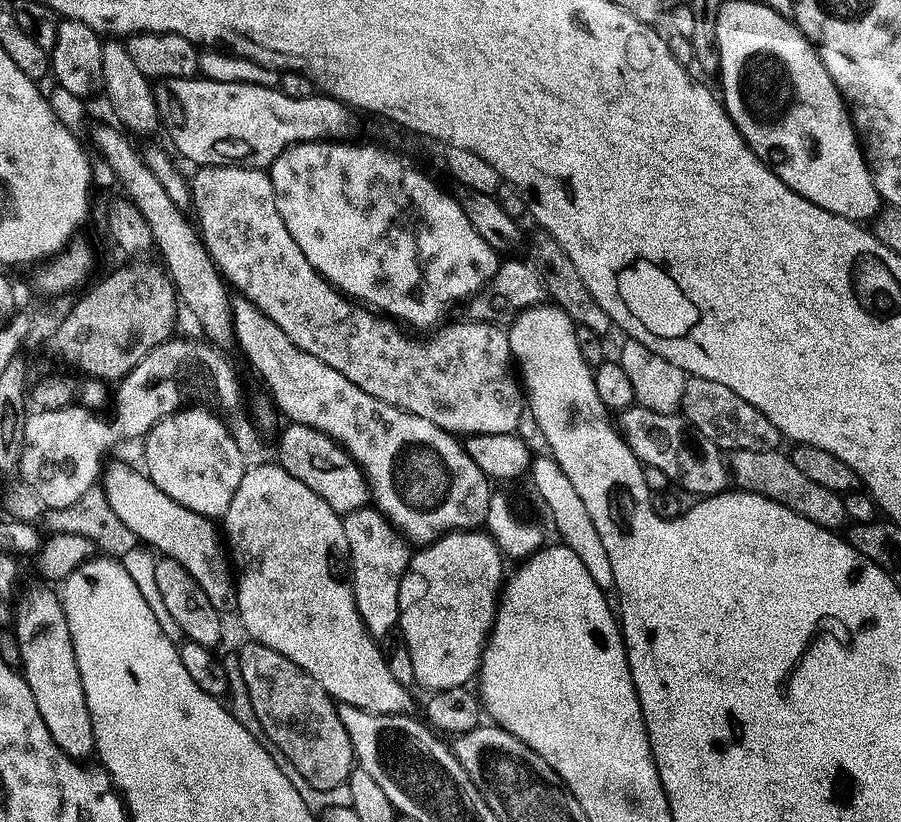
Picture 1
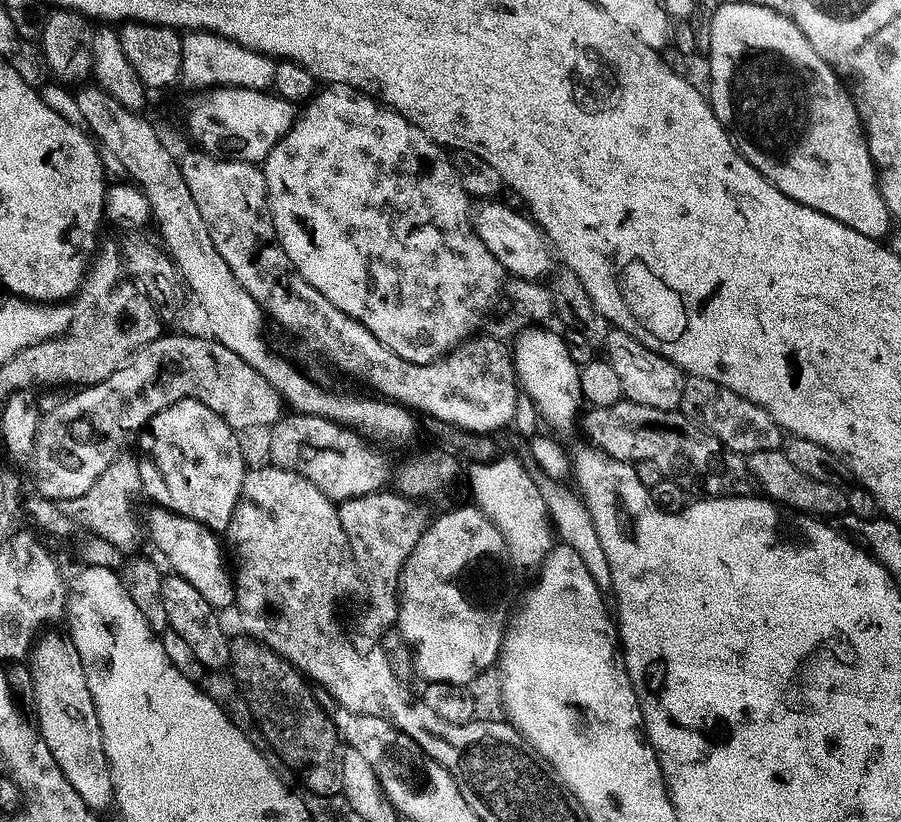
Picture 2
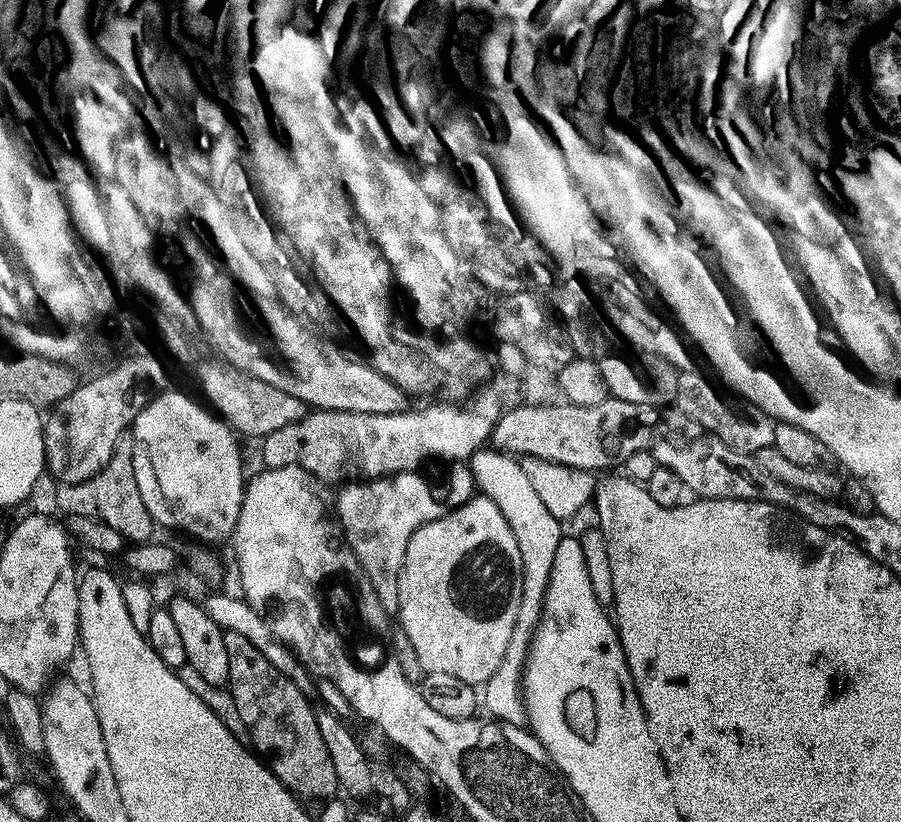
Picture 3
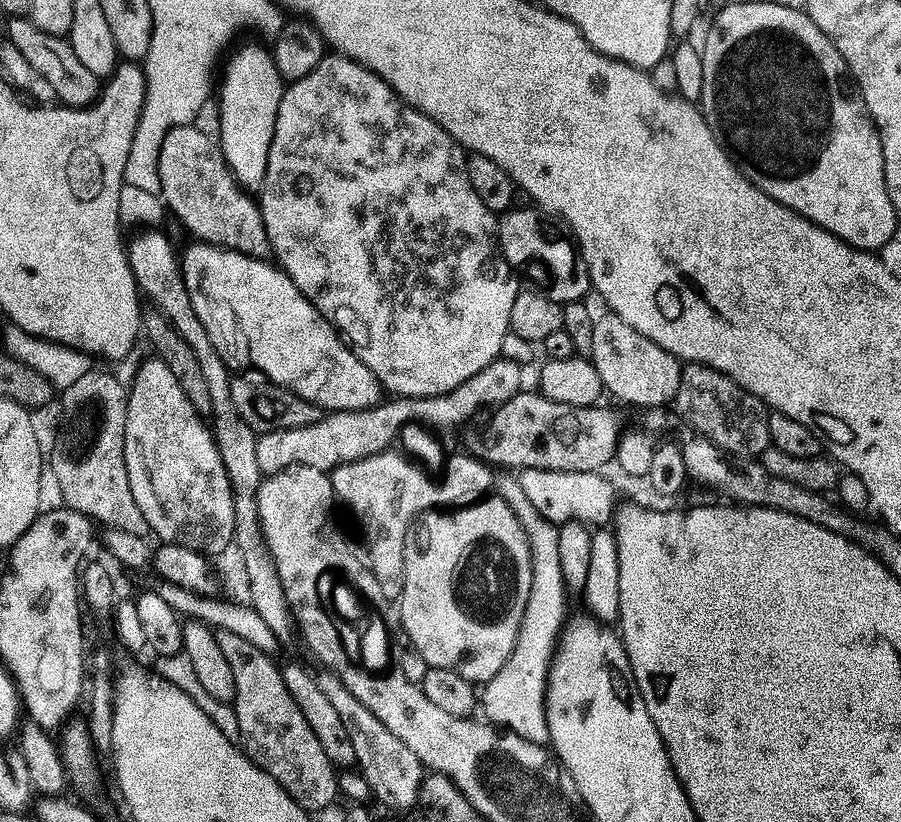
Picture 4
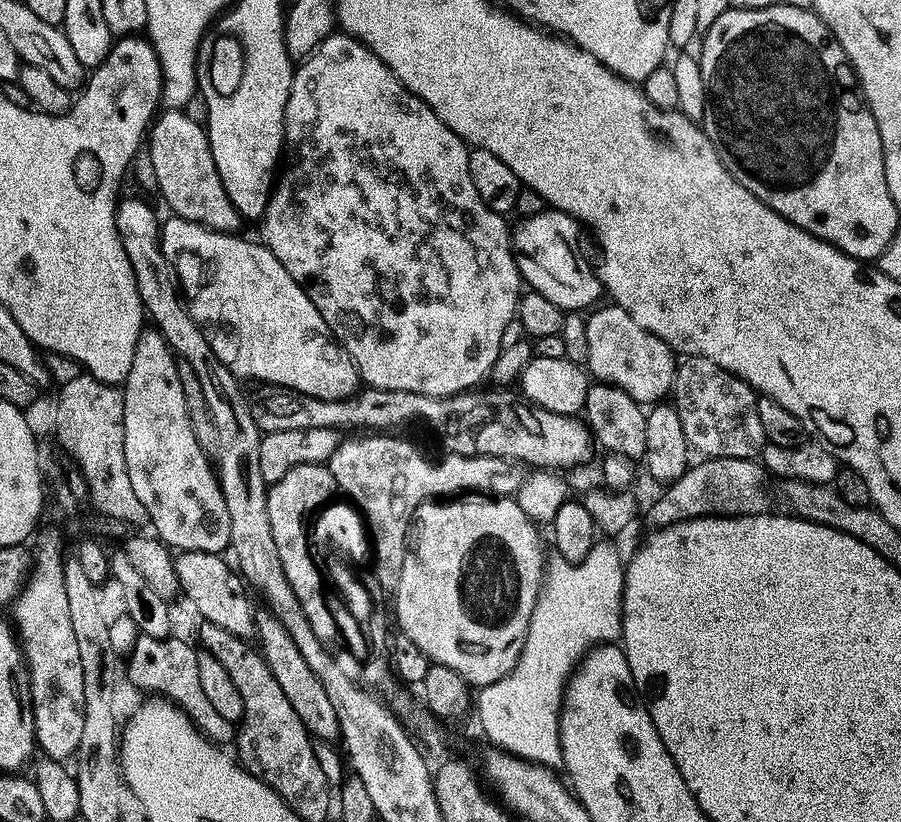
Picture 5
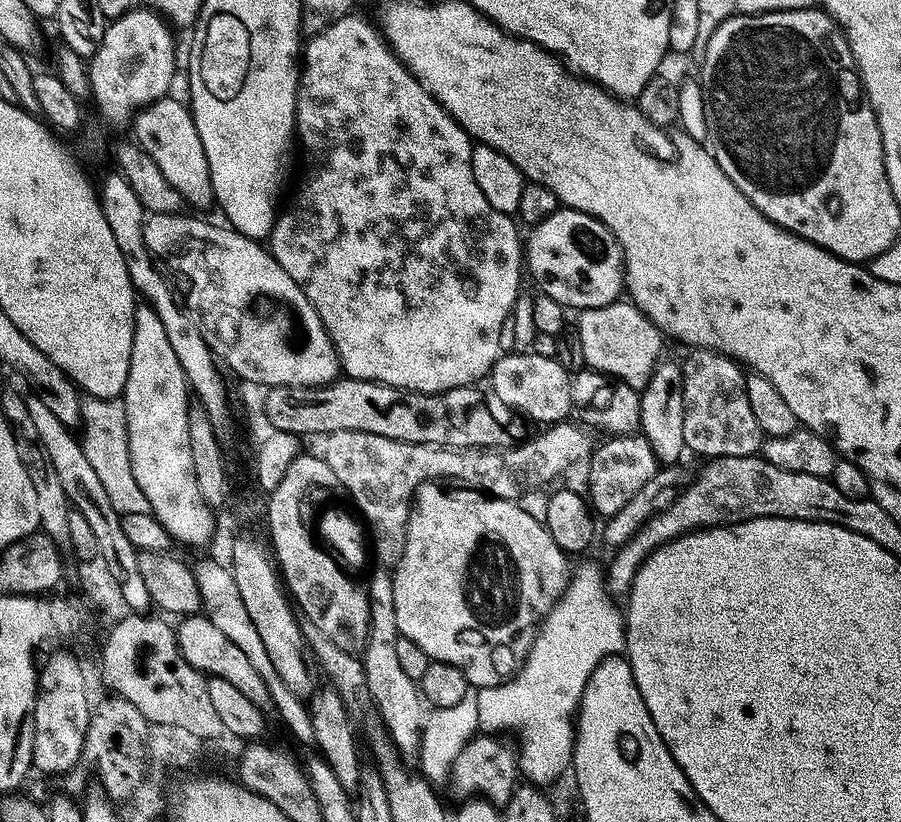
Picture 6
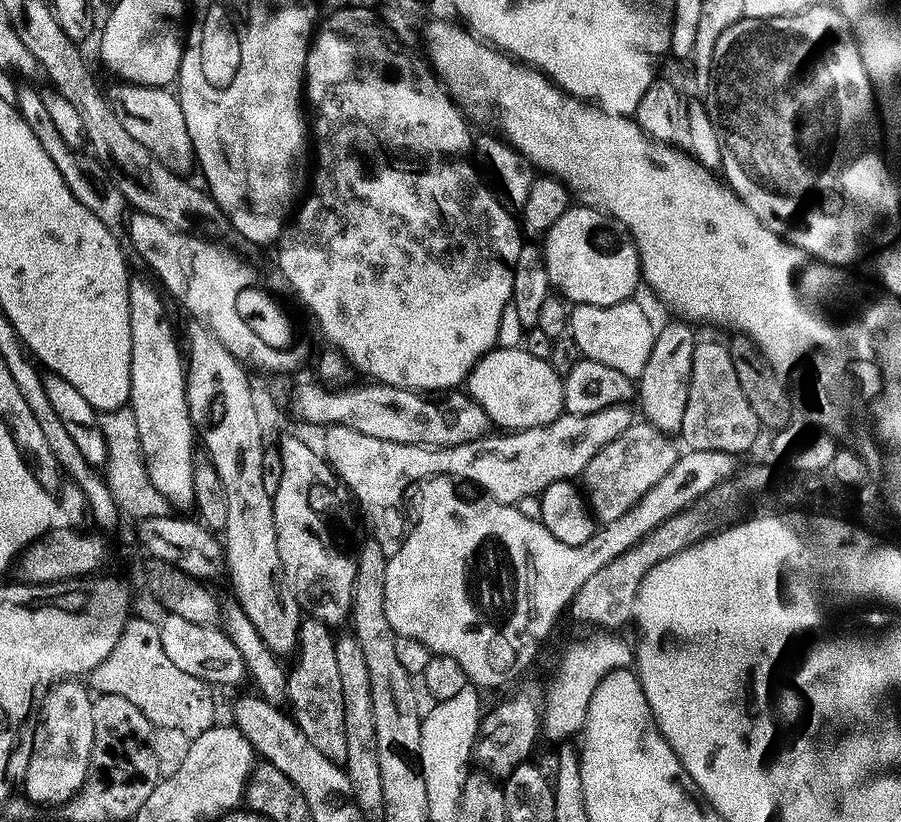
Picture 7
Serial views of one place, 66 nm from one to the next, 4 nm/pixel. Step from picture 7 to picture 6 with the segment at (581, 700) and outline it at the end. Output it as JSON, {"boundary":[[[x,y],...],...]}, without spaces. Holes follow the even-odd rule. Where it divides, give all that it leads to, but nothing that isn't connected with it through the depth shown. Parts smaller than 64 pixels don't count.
{"boundary":[[[592,564],[586,565],[585,568],[577,567],[567,591],[544,620],[527,661],[516,676],[501,687],[483,688],[479,691],[480,732],[495,736],[504,734],[500,732],[516,732],[521,742],[518,744],[518,766],[523,775],[525,773],[530,776],[529,781],[533,785],[548,788],[548,785],[556,783],[560,776],[571,771],[575,761],[576,719],[586,686],[602,661],[621,656],[627,651],[627,621],[615,603],[617,604],[617,601],[607,588],[603,567],[595,568]]]}

